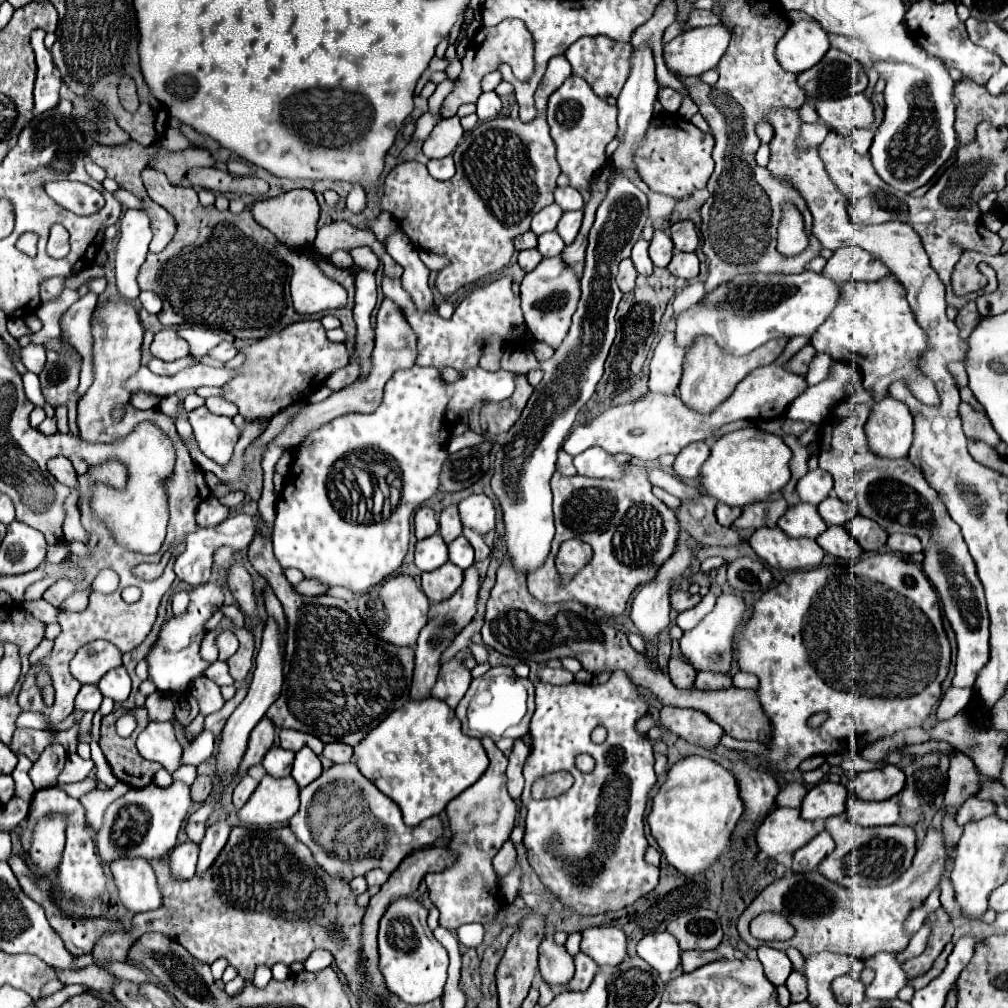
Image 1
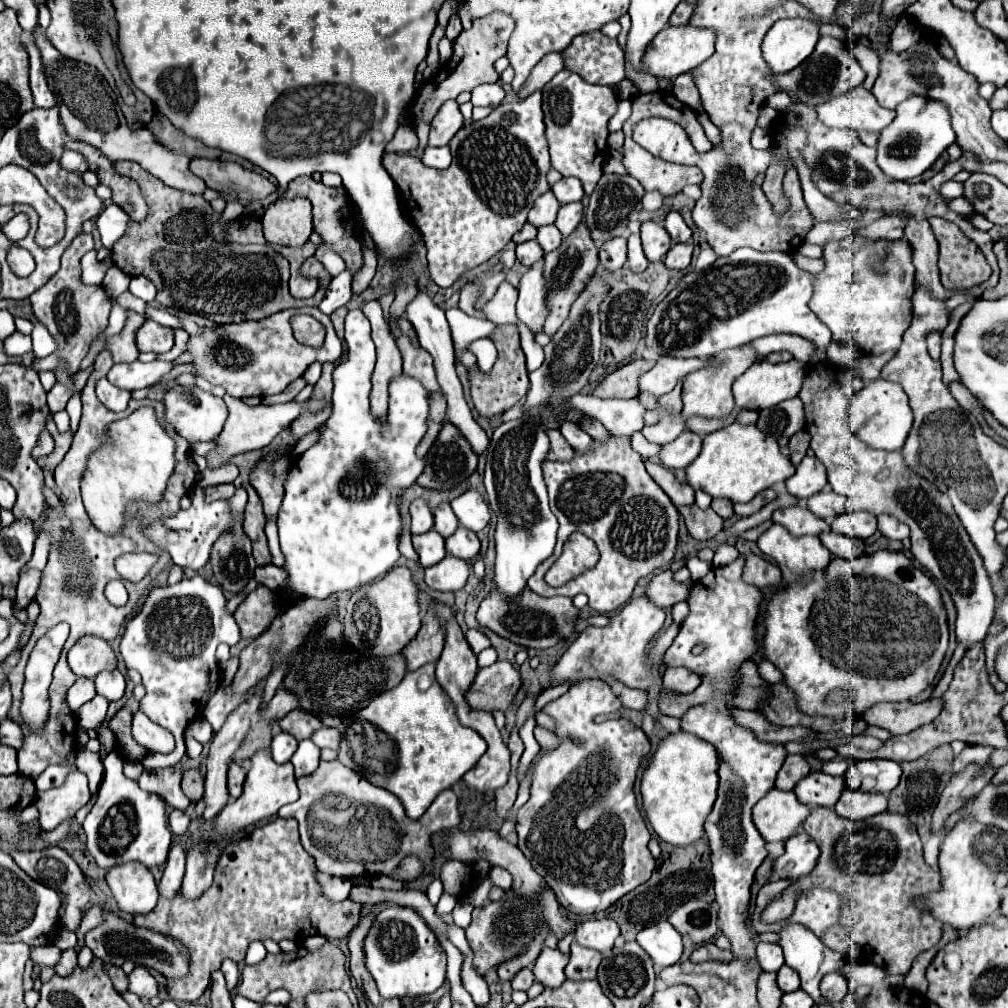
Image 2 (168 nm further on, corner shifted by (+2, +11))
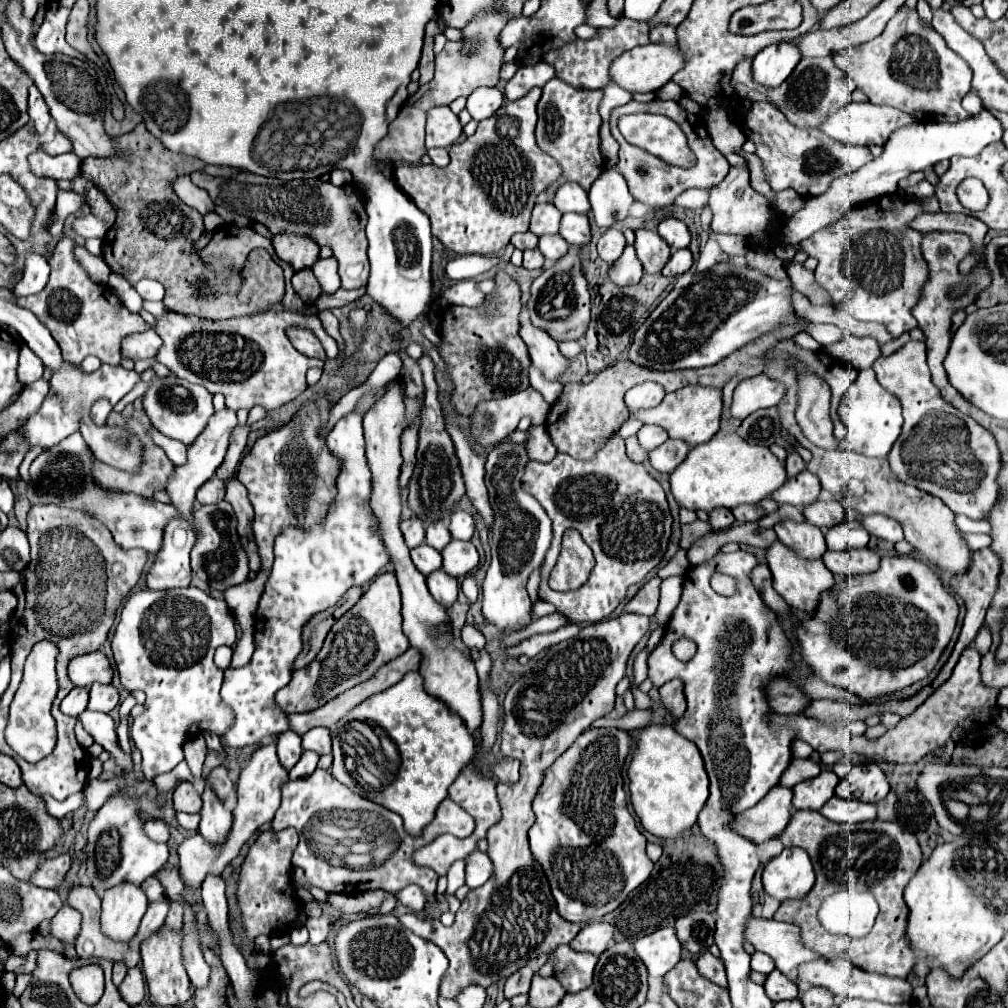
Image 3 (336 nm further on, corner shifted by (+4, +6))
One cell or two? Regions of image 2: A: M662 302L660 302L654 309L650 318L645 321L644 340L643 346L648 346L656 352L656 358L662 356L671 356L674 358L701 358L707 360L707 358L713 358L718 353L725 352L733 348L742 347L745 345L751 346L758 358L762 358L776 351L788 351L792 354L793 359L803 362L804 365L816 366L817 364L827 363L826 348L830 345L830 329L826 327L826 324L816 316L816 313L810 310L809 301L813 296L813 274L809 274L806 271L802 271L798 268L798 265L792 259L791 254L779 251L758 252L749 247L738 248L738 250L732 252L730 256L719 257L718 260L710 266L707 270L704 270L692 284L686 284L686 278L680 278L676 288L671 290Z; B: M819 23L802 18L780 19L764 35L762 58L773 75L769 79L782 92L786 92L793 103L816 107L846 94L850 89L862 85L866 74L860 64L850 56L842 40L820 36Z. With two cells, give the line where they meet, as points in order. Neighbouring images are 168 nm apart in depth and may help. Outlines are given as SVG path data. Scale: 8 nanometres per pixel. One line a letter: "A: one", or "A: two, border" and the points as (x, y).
A: two, border (748, 344), (771, 333), (801, 335), (815, 347), (809, 364)
B: two, border (820, 36), (812, 53), (806, 59), (786, 73), (775, 73), (773, 75)

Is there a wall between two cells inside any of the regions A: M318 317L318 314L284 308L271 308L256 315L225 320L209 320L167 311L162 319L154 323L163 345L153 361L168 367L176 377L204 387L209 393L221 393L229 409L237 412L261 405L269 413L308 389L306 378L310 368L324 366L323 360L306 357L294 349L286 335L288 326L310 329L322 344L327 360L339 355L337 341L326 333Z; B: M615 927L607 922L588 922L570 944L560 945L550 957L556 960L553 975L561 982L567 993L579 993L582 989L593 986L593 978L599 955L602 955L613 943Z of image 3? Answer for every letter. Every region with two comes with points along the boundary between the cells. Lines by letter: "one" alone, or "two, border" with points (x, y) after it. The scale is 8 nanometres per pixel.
A: one
B: two, border (569, 946), (584, 951), (598, 956)

